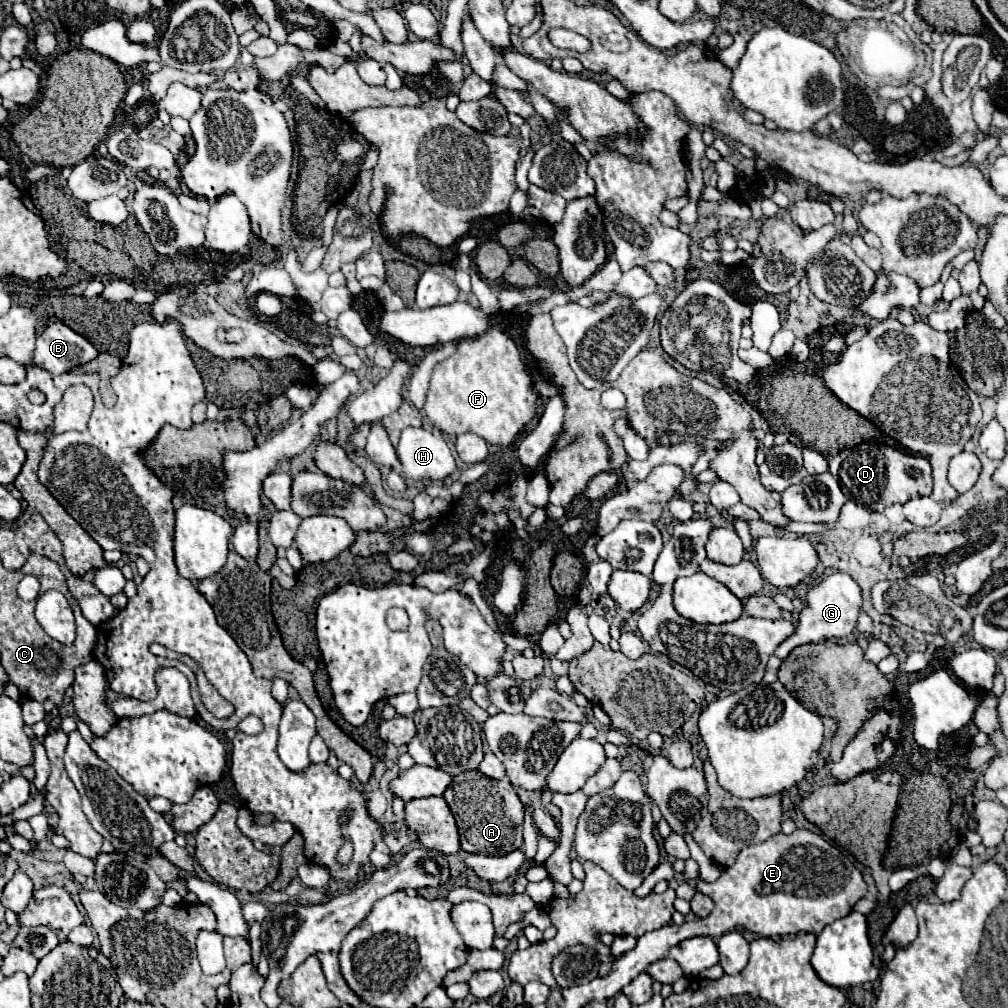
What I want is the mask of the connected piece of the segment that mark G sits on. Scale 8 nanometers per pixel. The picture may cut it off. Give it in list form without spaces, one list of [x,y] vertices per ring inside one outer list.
[[[833,571],[821,583],[811,587],[807,601],[809,601],[807,607],[799,615],[799,625],[795,629],[795,635],[791,635],[789,639],[781,643],[774,652],[774,655],[781,660],[785,659],[795,647],[805,645],[805,643],[819,643],[827,637],[837,637],[837,639],[849,637],[857,625],[863,597],[861,597],[861,587],[851,575]]]

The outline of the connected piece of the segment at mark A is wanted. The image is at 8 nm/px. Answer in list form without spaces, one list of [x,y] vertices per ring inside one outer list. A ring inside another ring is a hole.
[[[467,771],[453,777],[443,793],[461,835],[461,849],[479,855],[507,855],[523,845],[525,807],[509,779],[489,779],[481,771]]]

